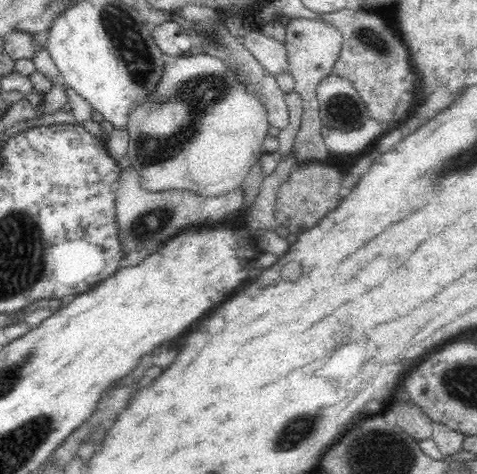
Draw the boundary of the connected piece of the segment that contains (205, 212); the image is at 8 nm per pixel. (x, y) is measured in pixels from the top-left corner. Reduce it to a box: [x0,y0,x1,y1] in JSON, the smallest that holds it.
[116,169,243,269]

